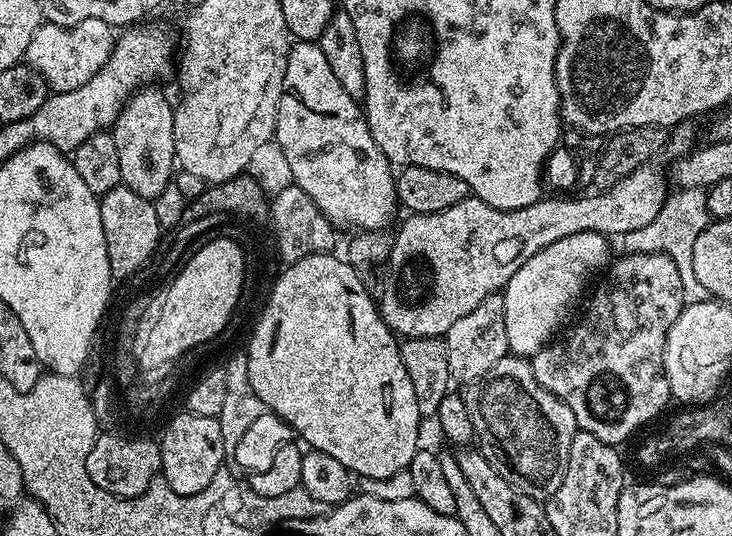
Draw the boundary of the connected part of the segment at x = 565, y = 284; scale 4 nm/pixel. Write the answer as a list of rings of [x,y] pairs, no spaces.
[[[600,232],[570,234],[570,238],[558,238],[558,242],[538,250],[538,254],[534,254],[534,258],[522,262],[522,266],[512,275],[510,282],[502,290],[506,338],[511,355],[531,358],[536,355],[539,348],[543,348],[557,335],[556,327],[567,318],[568,311],[579,302],[580,295],[582,295],[581,300],[585,295],[584,287],[587,286],[588,279],[596,271],[599,273],[609,263],[608,244],[610,244],[609,237],[603,236]]]

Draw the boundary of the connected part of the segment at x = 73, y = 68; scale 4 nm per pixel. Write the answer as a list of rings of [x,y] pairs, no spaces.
[[[80,18],[75,22],[77,24],[72,24],[69,28],[63,28],[60,24],[41,23],[34,38],[30,38],[27,63],[45,79],[53,93],[78,90],[78,86],[90,82],[90,78],[94,78],[94,74],[106,66],[112,53],[113,25],[98,18]]]

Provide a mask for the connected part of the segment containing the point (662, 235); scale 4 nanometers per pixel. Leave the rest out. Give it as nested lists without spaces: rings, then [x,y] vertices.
[[[688,188],[669,195],[662,210],[649,225],[627,233],[622,244],[628,252],[664,252],[678,266],[685,280],[692,277],[694,243],[702,230],[708,228],[712,217],[709,214],[707,191]]]

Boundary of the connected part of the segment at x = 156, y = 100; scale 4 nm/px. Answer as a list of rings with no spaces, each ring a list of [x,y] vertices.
[[[138,90],[124,103],[116,123],[110,131],[114,146],[118,146],[118,170],[122,172],[121,183],[136,194],[156,199],[164,188],[173,181],[176,164],[174,146],[174,104],[156,90]]]

